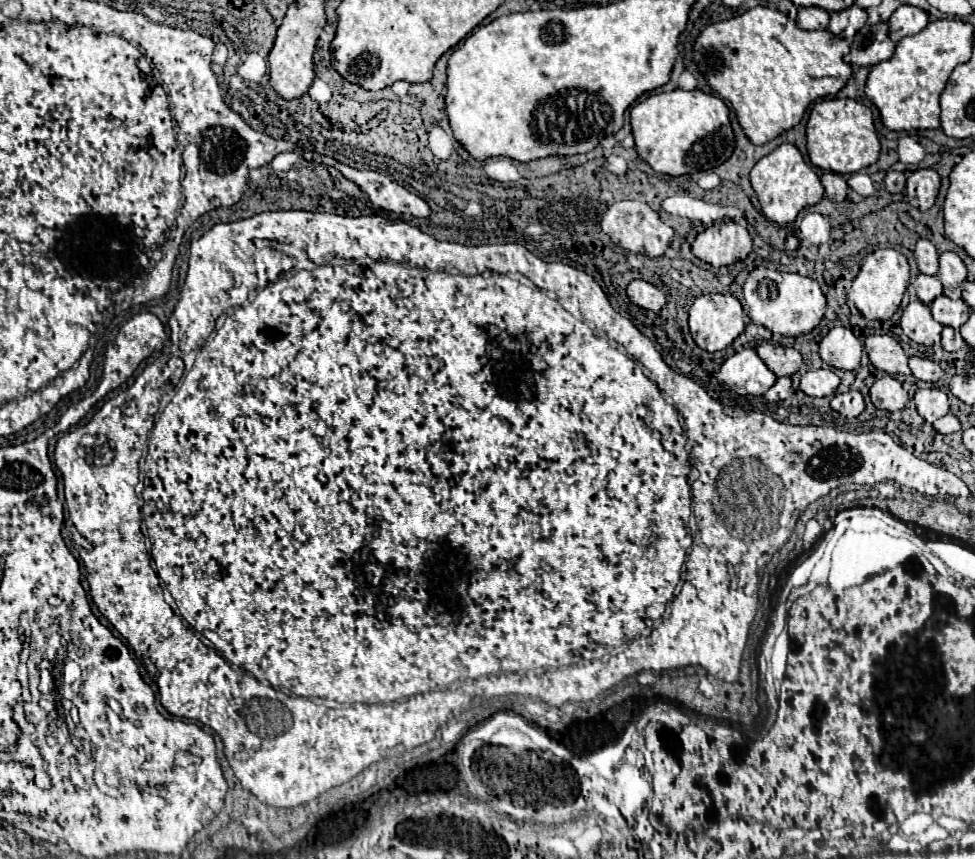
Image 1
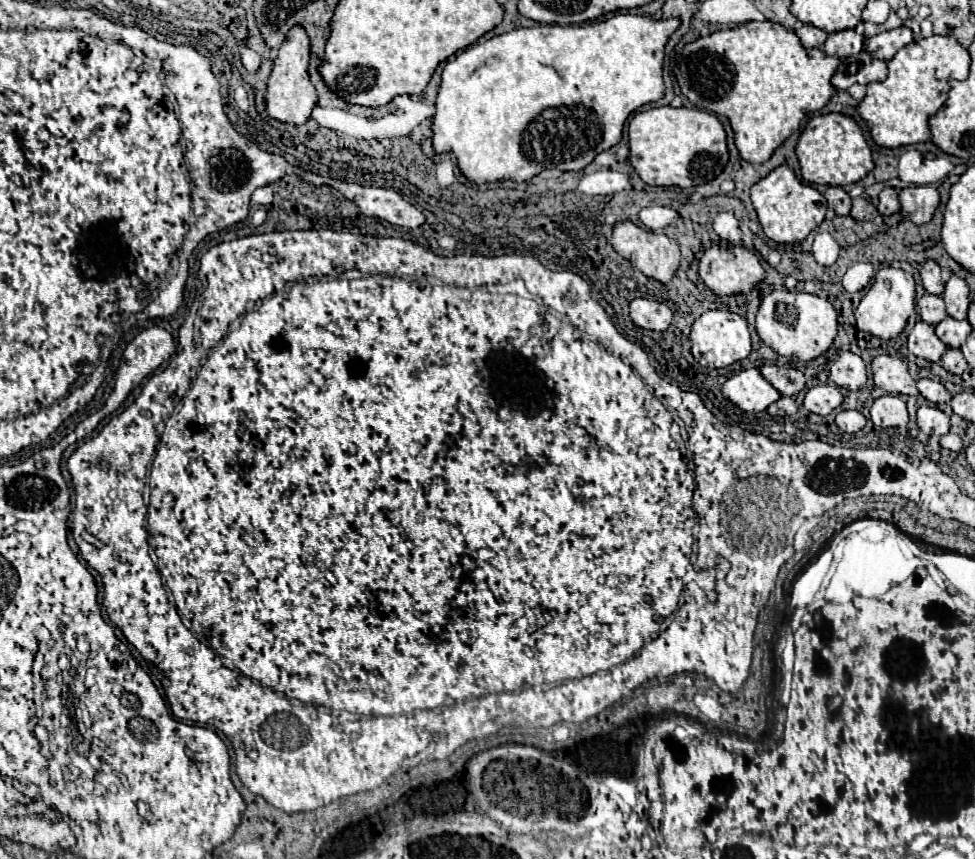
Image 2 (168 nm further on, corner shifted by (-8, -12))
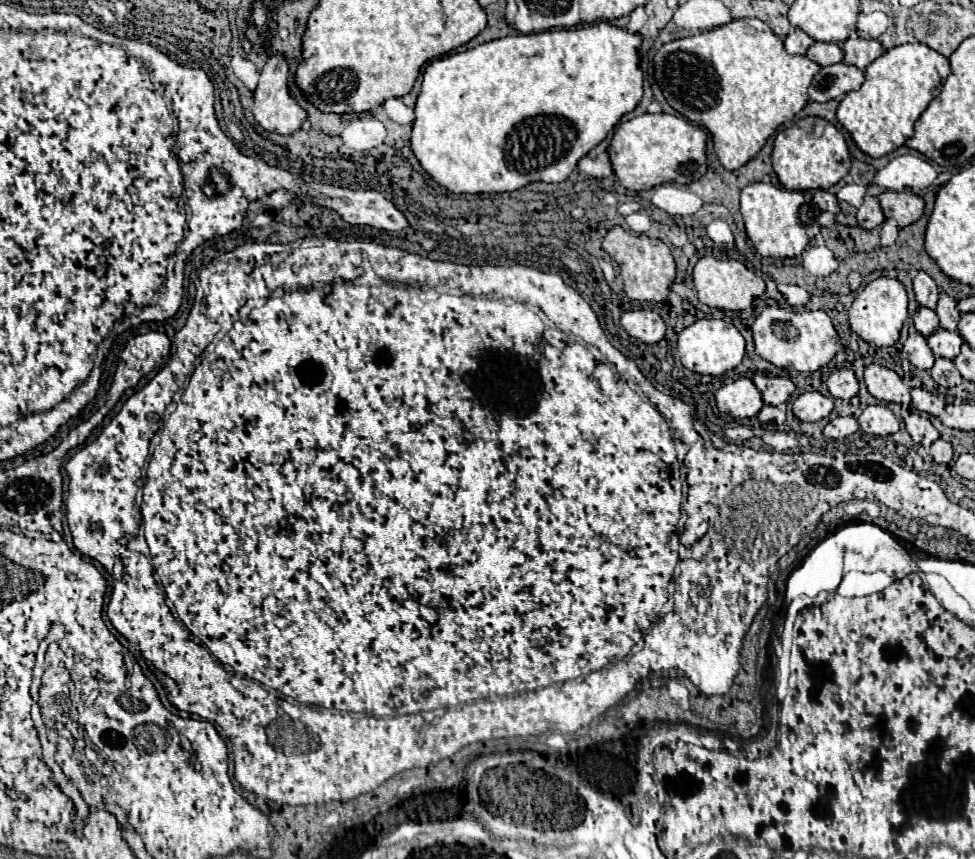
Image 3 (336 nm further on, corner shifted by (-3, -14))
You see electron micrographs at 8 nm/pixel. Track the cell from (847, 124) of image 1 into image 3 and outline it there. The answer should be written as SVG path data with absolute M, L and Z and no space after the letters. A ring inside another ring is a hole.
M801 118L791 128L777 132L771 166L787 190L829 190L849 172L851 158L843 134L833 124L823 118Z

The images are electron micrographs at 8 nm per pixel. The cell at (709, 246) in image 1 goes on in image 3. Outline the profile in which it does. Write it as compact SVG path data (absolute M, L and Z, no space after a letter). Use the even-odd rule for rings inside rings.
M713 255L703 256L695 264L693 284L695 284L695 290L697 290L701 304L711 306L711 308L719 308L719 310L731 310L731 312L747 310L753 304L753 300L765 292L763 278L759 278L755 272L747 270L745 264L741 264L739 260L729 260L724 257L717 259Z

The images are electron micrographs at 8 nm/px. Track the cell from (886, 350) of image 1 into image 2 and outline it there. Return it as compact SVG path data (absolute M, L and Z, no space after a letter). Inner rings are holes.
M876 356L872 360L872 374L874 374L874 384L890 394L906 394L914 396L918 394L916 380L908 372L908 364L900 358L894 356Z

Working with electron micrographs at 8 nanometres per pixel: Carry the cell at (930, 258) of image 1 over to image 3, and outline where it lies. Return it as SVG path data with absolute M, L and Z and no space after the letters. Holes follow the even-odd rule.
M923 270L917 272L917 276L913 280L913 292L915 292L915 298L917 298L919 306L935 310L937 298L939 298L939 288L927 272L923 272Z

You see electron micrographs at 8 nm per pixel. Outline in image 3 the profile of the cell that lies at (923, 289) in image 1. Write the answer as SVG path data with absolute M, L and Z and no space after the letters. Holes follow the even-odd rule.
M917 308L917 312L913 314L913 324L915 324L915 330L925 338L931 336L933 332L937 332L937 328L939 328L937 314L935 314L935 310L929 310L929 308Z

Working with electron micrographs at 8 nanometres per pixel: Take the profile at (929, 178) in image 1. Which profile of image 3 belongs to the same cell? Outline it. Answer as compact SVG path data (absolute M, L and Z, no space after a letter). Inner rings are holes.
M887 190L879 194L877 200L885 218L893 218L899 224L899 228L917 222L925 208L923 198L913 192L889 192Z

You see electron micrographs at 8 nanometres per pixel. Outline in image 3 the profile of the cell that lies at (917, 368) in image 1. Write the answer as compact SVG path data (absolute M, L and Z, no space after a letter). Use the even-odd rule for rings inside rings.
M915 388L915 390L911 390L911 404L917 408L917 410L921 410L921 412L925 412L925 414L931 414L931 416L941 416L941 412L945 410L945 404L935 396L935 394L931 394L931 392L927 392L927 390L921 390L921 388Z

